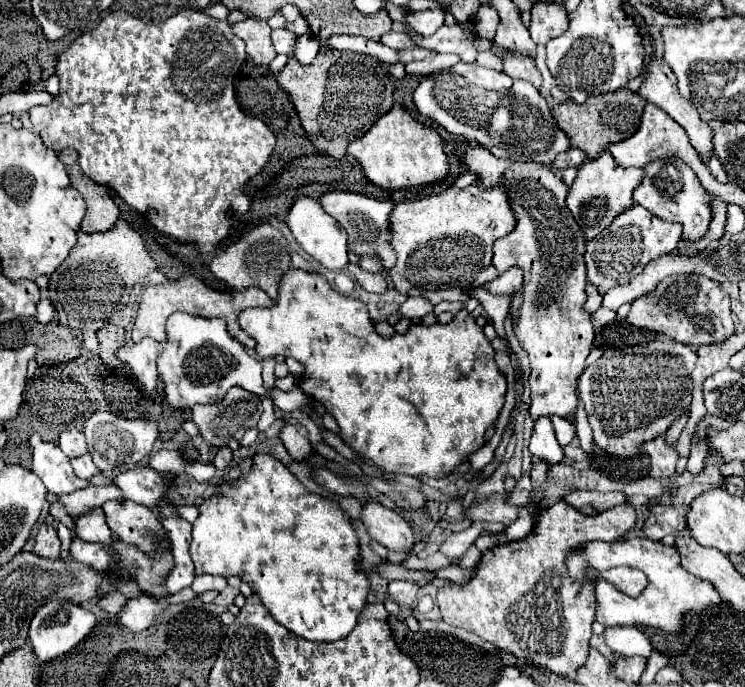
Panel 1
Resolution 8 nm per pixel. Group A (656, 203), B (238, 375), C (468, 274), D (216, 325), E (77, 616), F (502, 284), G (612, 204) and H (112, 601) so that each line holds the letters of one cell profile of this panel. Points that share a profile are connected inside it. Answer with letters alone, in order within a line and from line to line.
A
B D
C
E
F
G
H

